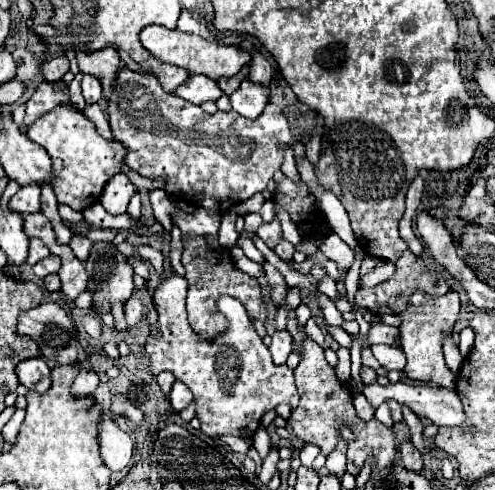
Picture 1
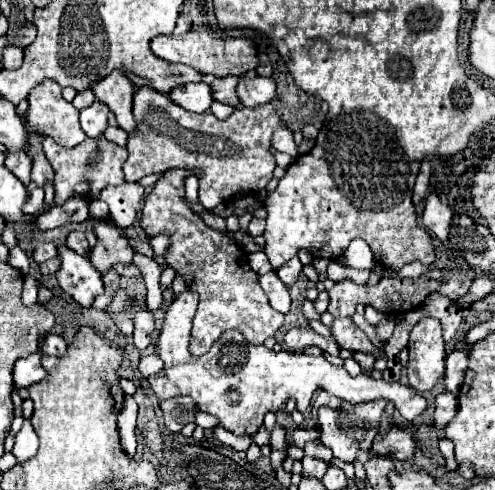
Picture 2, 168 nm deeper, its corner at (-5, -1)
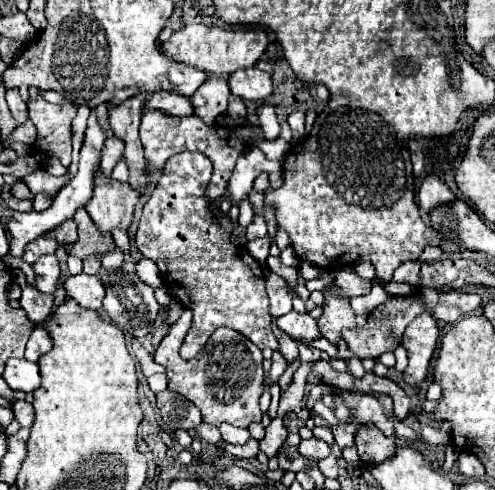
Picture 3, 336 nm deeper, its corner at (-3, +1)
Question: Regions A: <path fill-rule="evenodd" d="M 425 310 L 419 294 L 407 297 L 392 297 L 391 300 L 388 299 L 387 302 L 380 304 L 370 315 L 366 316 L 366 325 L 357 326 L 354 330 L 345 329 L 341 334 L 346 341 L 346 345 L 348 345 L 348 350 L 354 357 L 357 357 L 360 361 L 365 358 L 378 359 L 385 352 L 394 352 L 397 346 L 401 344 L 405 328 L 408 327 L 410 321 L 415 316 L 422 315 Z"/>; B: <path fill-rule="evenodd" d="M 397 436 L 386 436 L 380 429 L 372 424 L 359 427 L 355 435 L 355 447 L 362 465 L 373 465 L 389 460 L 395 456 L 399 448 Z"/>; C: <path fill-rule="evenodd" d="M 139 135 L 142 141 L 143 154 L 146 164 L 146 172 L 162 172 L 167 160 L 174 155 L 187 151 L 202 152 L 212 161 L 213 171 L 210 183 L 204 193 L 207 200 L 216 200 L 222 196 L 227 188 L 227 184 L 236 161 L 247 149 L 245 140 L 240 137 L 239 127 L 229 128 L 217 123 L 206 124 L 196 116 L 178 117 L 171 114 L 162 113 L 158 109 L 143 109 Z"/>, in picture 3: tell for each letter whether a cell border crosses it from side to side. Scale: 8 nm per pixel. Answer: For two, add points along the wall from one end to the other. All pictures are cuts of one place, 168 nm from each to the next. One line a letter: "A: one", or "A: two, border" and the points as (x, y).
A: one
B: one
C: one

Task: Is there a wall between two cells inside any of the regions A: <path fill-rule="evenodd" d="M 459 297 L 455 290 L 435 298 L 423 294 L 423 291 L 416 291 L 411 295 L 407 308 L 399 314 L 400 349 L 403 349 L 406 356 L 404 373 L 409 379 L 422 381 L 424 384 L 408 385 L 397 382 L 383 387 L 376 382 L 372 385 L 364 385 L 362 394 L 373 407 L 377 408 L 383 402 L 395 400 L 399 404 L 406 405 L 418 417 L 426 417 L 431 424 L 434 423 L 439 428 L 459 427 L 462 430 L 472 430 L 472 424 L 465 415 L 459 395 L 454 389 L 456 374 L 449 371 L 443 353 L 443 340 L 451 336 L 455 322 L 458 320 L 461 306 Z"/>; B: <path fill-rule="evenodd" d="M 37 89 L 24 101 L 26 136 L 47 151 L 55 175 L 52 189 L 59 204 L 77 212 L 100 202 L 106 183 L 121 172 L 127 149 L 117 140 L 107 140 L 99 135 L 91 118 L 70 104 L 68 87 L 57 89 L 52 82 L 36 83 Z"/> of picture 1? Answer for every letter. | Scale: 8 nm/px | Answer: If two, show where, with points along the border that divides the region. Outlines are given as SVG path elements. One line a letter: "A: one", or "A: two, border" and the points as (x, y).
A: two, border (424, 384), (431, 383), (453, 388)
B: two, border (69, 104), (63, 103), (55, 106), (39, 116), (26, 128)

